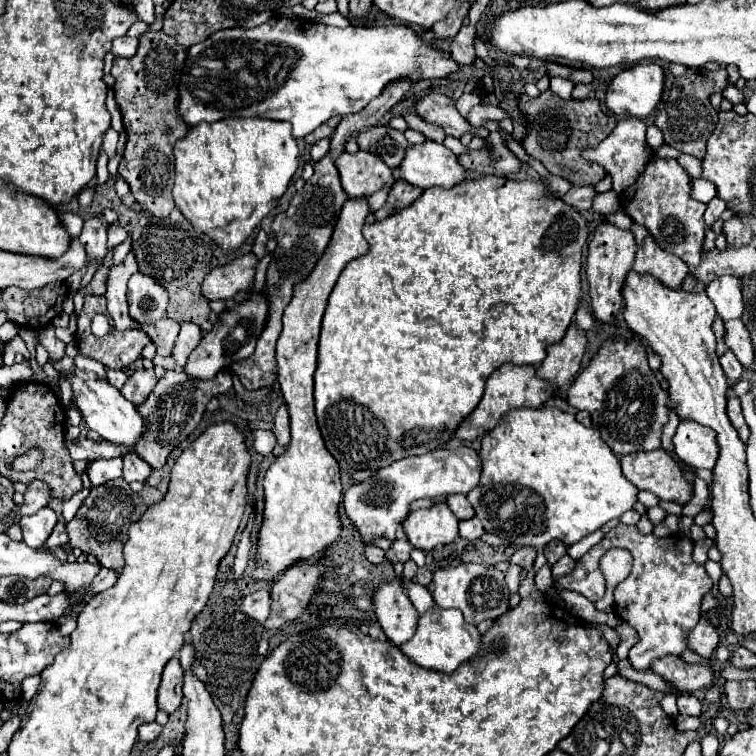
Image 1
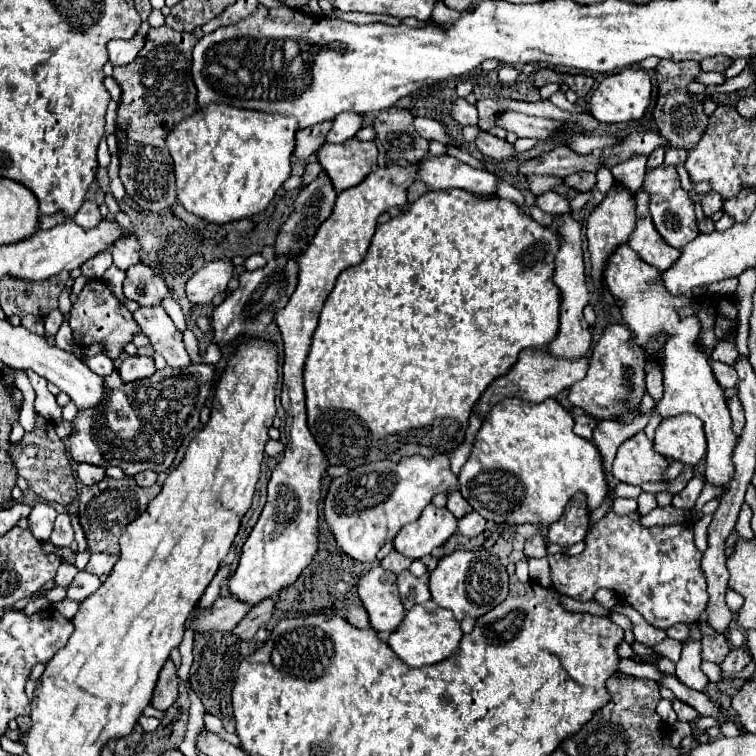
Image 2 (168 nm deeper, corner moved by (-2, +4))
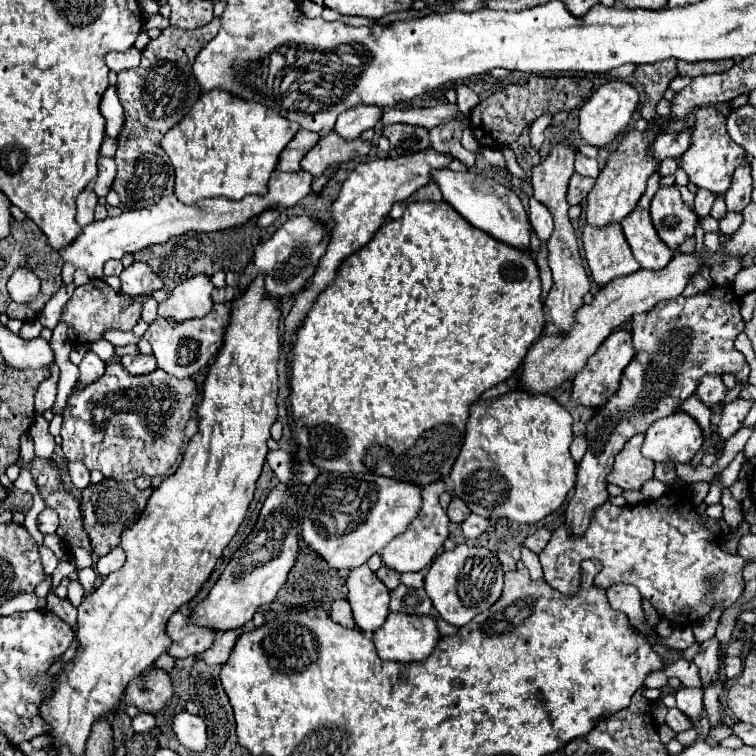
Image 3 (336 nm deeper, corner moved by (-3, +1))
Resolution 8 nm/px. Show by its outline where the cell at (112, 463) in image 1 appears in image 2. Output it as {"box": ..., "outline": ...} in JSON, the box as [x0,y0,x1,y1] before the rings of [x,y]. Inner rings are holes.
{"box":[77,464,105,484],"outline":[[[79,464],[77,466],[77,478],[83,484],[95,484],[95,482],[105,478],[105,470],[99,466],[93,466],[93,464]]]}

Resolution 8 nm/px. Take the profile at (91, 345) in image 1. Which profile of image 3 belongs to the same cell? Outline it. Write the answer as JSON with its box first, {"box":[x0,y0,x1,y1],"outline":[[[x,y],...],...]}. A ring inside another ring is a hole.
{"box":[62,279,144,345],"outline":[[[90,279],[86,285],[76,287],[74,295],[66,303],[62,311],[62,319],[68,323],[68,339],[74,345],[86,345],[98,341],[106,331],[118,329],[118,331],[132,331],[132,327],[140,319],[144,297],[132,299],[128,295],[122,295],[114,291],[110,285],[106,285],[102,279]]]}

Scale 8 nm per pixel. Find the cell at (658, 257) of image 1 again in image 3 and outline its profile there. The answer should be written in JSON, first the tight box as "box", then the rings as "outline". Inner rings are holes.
{"box":[620,171,674,269],"outline":[[[658,171],[652,173],[652,177],[648,179],[648,187],[640,197],[636,209],[620,223],[636,261],[644,269],[664,269],[674,257],[674,253],[660,241],[658,233],[654,231],[648,211],[652,195],[656,195],[656,191],[660,189],[660,179],[662,177]]]}

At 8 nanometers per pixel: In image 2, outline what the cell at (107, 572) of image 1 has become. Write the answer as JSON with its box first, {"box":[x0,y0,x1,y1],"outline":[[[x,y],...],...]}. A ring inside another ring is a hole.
{"box":[67,572,101,602],"outline":[[[79,572],[73,580],[73,584],[69,586],[67,598],[81,602],[81,600],[85,600],[87,596],[91,596],[99,586],[101,586],[101,580],[99,580],[95,574]]]}

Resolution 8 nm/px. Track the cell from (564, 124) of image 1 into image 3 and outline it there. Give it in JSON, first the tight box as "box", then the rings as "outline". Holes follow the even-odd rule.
{"box":[568,175,594,205],"outline":[[[574,175],[574,179],[570,179],[570,187],[568,187],[568,203],[576,205],[576,203],[584,201],[584,197],[588,195],[588,191],[592,191],[592,187],[594,187],[594,179]]]}

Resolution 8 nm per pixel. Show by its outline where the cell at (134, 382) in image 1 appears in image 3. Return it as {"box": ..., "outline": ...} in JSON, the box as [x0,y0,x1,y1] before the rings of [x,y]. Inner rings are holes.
{"box":[120,355,158,375],"outline":[[[124,355],[120,359],[122,367],[130,373],[130,375],[144,375],[144,373],[152,373],[158,369],[156,365],[156,359],[152,355],[136,355],[136,357],[130,357],[130,355]]]}

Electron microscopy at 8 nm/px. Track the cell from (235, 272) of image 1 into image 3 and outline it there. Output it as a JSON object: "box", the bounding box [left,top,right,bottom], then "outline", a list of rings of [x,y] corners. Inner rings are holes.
{"box":[158,273,214,321],"outline":[[[198,273],[184,283],[180,283],[174,291],[170,291],[170,297],[158,305],[160,317],[174,317],[178,321],[194,319],[208,315],[214,307],[212,291],[214,283],[208,275]]]}

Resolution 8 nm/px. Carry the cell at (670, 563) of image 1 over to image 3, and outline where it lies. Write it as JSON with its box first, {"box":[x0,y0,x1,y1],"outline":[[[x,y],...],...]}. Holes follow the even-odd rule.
{"box":[540,493,746,625],"outline":[[[666,493],[656,501],[632,507],[604,503],[580,539],[572,539],[568,527],[560,525],[540,553],[540,563],[544,581],[562,595],[576,595],[582,579],[582,561],[600,561],[602,571],[594,579],[598,587],[608,589],[616,583],[630,583],[640,591],[642,599],[652,603],[662,619],[672,625],[692,625],[712,607],[720,605],[726,610],[734,605],[744,589],[742,569],[746,561],[740,555],[724,553],[718,539],[706,529],[690,503],[678,499],[676,493]],[[708,579],[716,581],[714,593],[708,589]]]}

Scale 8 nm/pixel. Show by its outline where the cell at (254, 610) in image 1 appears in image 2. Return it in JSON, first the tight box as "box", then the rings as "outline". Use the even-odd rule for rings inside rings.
{"box":[187,596,251,634],"outline":[[[221,596],[213,602],[213,606],[209,610],[195,612],[187,626],[191,626],[193,632],[197,632],[197,634],[229,632],[231,628],[235,628],[235,624],[239,624],[239,620],[249,610],[251,608],[247,608],[247,604],[235,604],[235,600]]]}

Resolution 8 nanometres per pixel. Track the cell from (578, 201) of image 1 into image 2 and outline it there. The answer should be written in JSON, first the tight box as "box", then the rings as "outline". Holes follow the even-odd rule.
{"box":[535,192,571,214],"outline":[[[543,192],[541,196],[535,198],[535,206],[539,206],[543,212],[547,214],[563,214],[563,212],[571,212],[569,208],[569,200],[567,198],[561,198],[559,194],[555,192]]]}

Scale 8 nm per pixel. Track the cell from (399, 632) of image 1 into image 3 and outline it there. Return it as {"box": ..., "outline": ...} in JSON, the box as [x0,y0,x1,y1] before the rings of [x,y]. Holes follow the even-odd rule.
{"box":[346,563,390,633],"outline":[[[366,563],[350,571],[346,587],[358,629],[374,633],[376,627],[380,627],[380,623],[384,623],[390,615],[390,591]]]}

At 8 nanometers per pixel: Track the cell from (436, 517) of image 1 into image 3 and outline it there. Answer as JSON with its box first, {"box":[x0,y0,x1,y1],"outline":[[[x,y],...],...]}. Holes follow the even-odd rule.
{"box":[382,479,448,573],"outline":[[[440,479],[436,483],[428,483],[428,487],[424,487],[424,495],[422,495],[422,511],[418,515],[416,521],[412,521],[412,525],[408,527],[406,533],[394,537],[384,549],[382,549],[382,561],[386,567],[392,567],[400,573],[406,573],[406,571],[420,571],[424,567],[428,567],[436,555],[442,551],[442,545],[444,541],[448,539],[448,515],[446,511],[440,507],[438,503],[438,497],[446,491],[446,481]]]}

